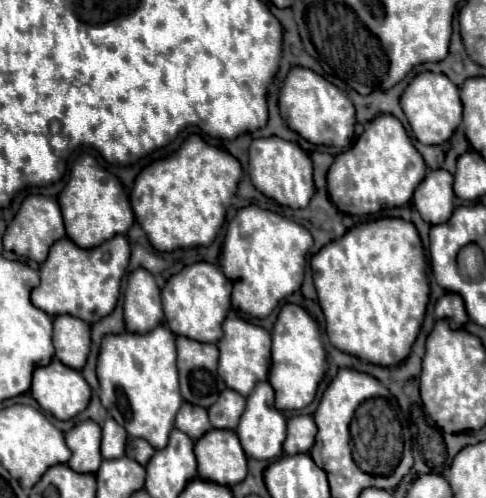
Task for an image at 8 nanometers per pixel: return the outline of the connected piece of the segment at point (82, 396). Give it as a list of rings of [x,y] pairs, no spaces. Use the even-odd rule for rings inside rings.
[[[58,358],[34,370],[30,394],[42,410],[58,420],[74,418],[90,402],[90,386],[84,376],[74,368],[66,368]]]

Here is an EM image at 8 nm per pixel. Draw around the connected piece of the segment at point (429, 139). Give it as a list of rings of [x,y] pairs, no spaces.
[[[422,72],[404,90],[400,98],[402,110],[410,122],[410,128],[414,136],[422,144],[442,144],[446,142],[452,132],[458,128],[462,122],[462,104],[458,96],[458,86],[452,84],[444,74],[434,74],[434,72]]]

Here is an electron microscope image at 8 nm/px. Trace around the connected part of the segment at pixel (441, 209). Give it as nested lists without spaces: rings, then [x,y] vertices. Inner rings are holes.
[[[430,170],[426,180],[416,188],[414,208],[420,212],[422,220],[428,224],[444,224],[454,210],[454,190],[452,174],[446,170]]]

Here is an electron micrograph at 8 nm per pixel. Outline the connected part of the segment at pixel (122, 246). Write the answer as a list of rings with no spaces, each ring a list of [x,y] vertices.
[[[114,236],[106,244],[90,250],[78,248],[72,240],[62,238],[50,248],[50,256],[40,266],[40,286],[32,292],[32,304],[50,316],[70,314],[94,324],[114,310],[128,258],[130,244],[126,236]]]

